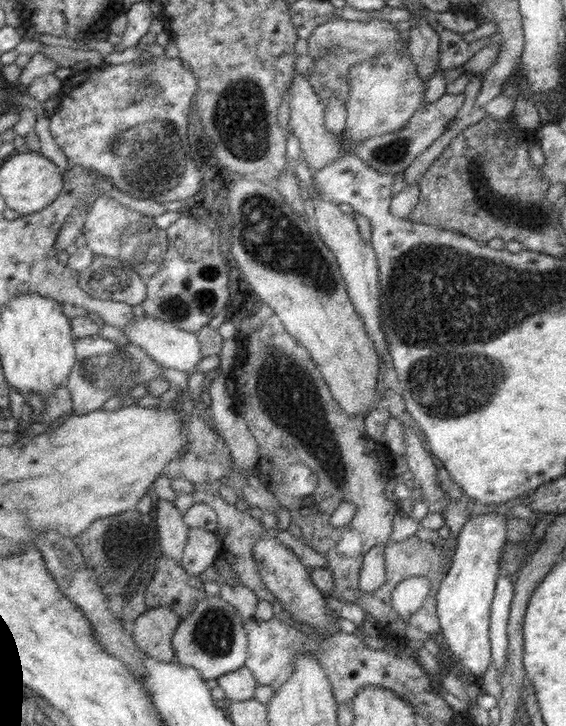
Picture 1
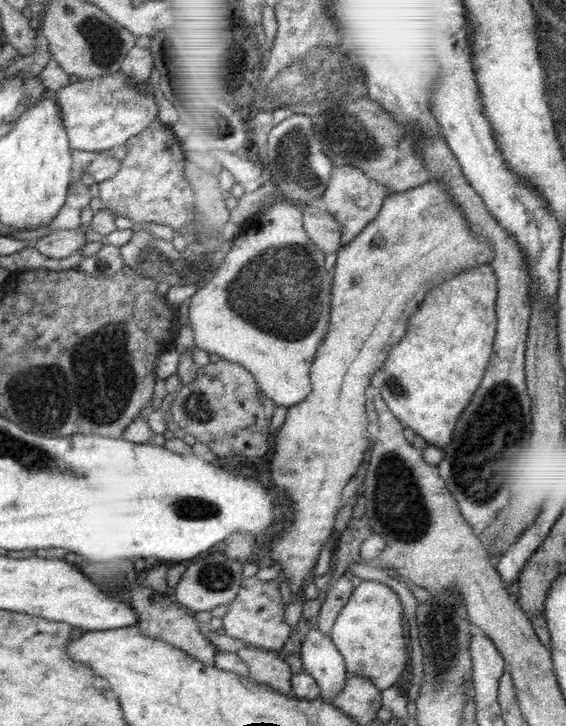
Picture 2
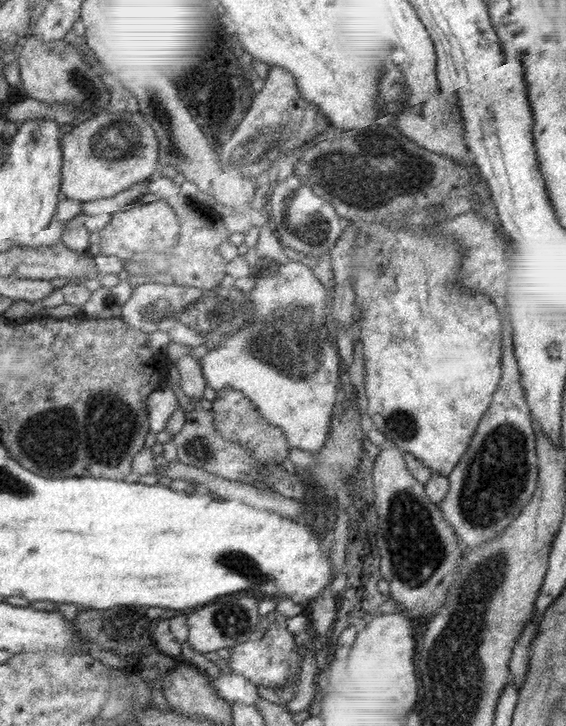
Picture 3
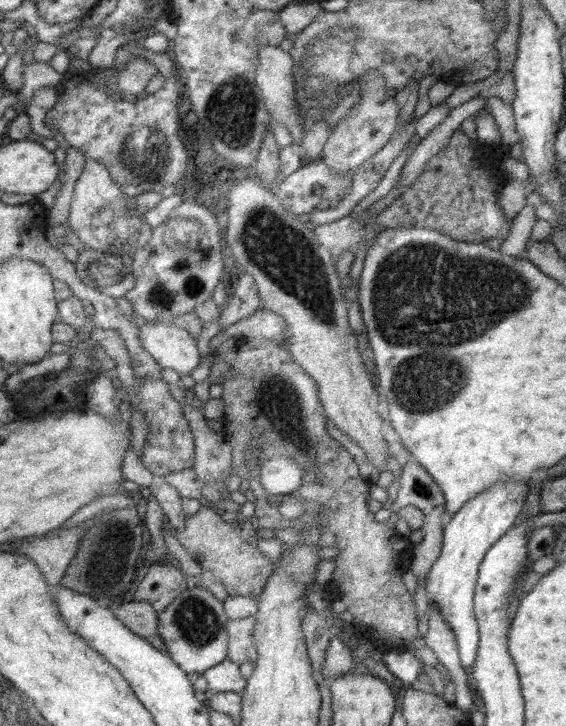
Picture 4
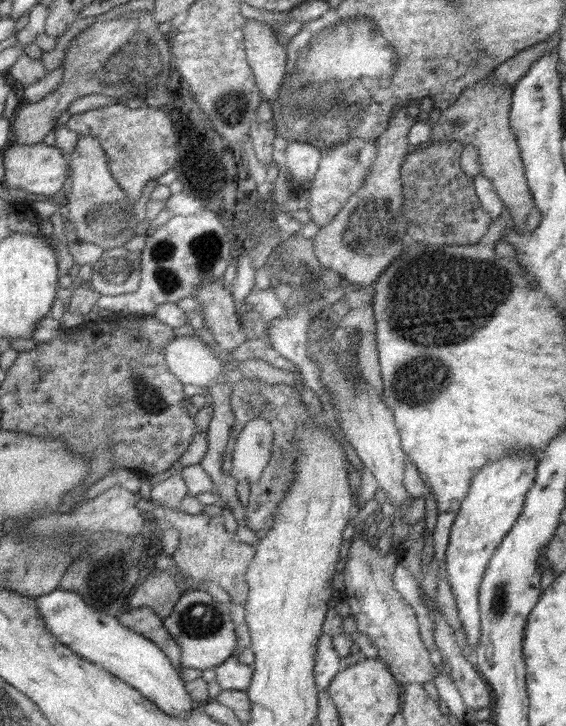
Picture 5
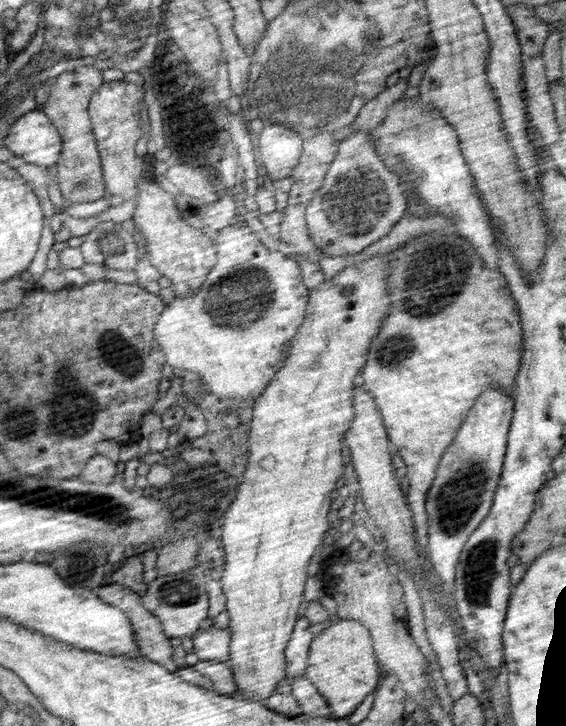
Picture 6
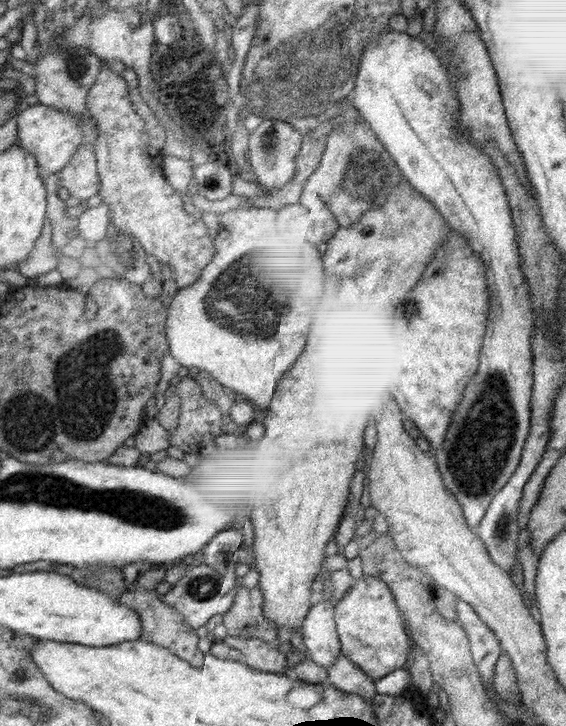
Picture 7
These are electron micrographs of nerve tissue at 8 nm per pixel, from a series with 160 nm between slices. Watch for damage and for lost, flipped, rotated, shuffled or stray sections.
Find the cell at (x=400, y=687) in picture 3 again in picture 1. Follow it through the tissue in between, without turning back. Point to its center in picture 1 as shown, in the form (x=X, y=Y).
(x=382, y=723)

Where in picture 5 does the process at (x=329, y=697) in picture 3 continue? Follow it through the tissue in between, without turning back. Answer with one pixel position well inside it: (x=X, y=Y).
(x=327, y=662)

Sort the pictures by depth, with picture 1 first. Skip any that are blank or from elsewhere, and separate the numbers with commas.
1, 4, 5, 6, 7, 2, 3

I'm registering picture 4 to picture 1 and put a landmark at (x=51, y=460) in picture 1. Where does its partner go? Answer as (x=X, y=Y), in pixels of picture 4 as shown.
(x=33, y=449)

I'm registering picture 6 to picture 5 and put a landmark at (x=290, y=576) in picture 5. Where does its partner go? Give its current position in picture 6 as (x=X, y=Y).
(x=265, y=548)

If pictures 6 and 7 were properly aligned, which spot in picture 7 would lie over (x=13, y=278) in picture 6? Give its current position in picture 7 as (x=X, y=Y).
(x=19, y=280)

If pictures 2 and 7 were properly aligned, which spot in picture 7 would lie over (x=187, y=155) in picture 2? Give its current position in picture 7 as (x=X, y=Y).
(x=164, y=168)

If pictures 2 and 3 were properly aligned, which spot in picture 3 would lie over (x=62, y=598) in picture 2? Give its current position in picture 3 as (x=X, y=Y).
(x=70, y=644)

